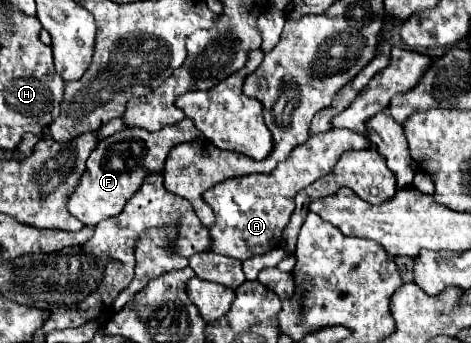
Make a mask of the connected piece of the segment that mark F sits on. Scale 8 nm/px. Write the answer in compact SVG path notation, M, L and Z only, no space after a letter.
M189 118L175 126L165 126L159 132L149 132L143 128L125 128L111 138L99 142L87 160L87 170L81 178L77 190L69 196L69 212L81 220L85 226L97 226L101 220L117 216L125 202L139 190L147 174L161 174L165 170L165 160L169 150L181 142L181 130L186 130Z

